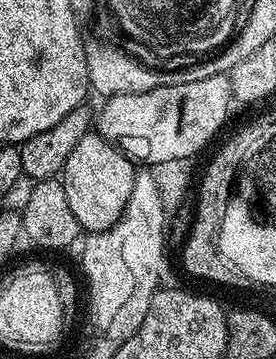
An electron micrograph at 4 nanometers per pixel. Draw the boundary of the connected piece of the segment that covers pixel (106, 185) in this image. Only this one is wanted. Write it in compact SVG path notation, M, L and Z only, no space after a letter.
M89 132L78 140L64 165L62 181L66 188L66 201L70 203L74 220L78 220L81 231L97 234L108 230L119 220L130 200L130 192L134 192L137 173L132 159L98 132Z

